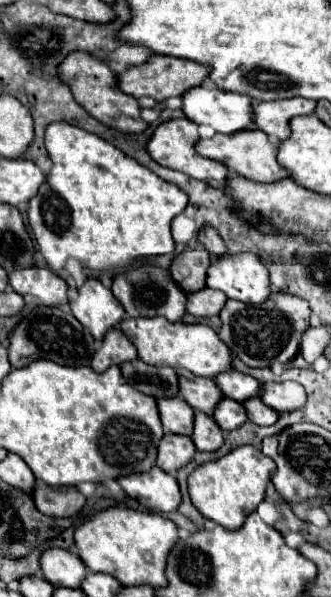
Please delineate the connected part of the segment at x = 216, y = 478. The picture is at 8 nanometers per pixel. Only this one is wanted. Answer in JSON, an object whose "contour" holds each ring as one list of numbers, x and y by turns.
{"contour":[[237,446,229,454,197,466,189,474,187,486,191,502,205,518,215,520,223,528,237,530,239,524,245,522,247,514,253,512,257,504,265,498,265,488,271,482,271,470,275,470,275,464,259,448]]}

